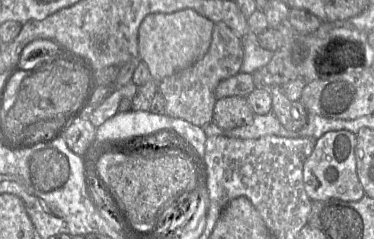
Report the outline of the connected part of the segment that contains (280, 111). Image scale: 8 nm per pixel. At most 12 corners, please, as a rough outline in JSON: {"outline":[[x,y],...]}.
{"outline":[[282,86],[269,88],[272,112],[288,130],[307,124],[308,111]]}

